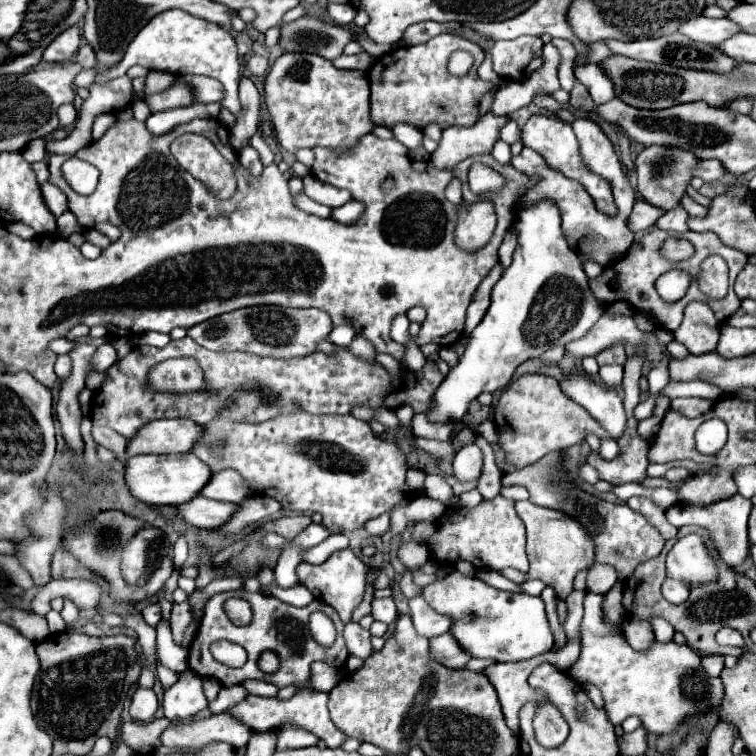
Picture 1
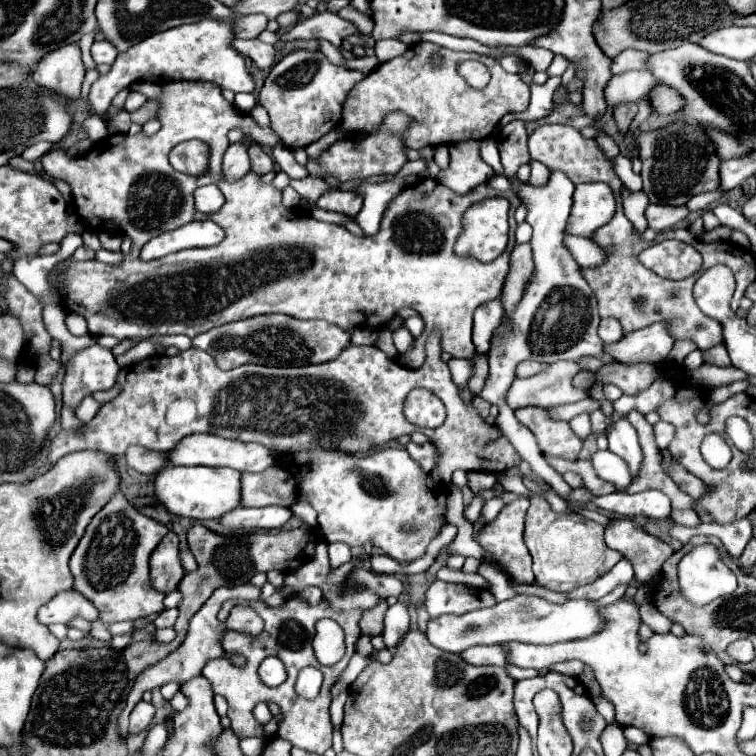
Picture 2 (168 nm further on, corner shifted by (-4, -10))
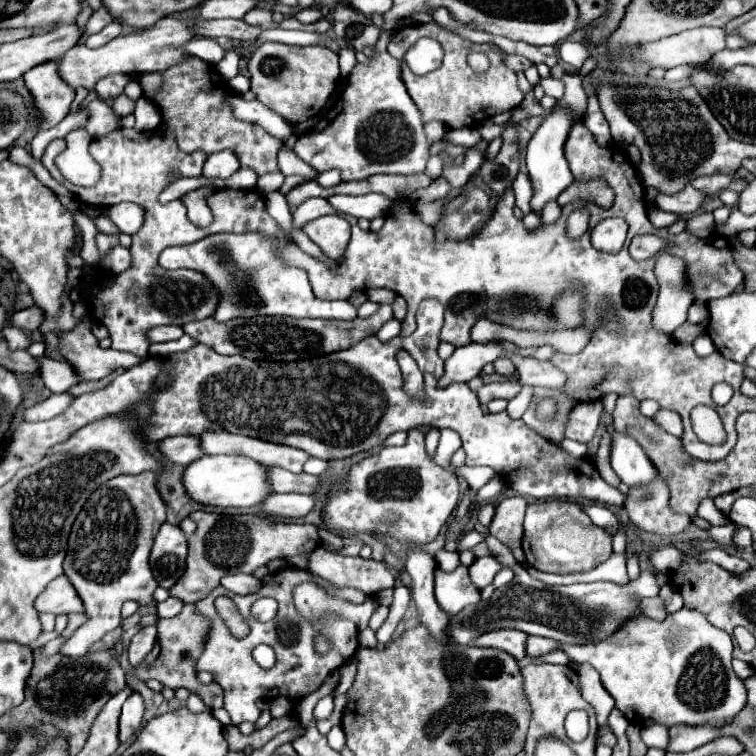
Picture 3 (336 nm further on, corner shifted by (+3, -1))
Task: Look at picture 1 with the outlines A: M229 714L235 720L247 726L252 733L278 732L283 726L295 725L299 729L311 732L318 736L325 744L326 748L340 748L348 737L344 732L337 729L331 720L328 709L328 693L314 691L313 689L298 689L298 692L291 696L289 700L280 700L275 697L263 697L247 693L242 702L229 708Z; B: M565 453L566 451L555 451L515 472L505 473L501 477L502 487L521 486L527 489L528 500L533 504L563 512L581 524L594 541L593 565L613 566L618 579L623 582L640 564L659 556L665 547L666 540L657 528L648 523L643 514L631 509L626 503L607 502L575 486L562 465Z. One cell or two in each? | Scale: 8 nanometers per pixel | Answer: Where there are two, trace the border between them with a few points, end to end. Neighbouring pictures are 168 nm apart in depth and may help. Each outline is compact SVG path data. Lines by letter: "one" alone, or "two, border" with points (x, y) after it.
A: one
B: one

